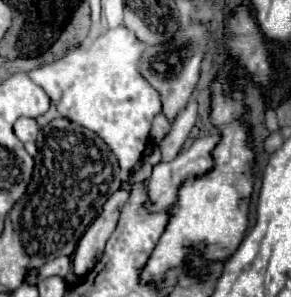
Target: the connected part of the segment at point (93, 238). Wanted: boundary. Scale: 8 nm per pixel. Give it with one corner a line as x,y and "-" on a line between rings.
118,189
104,203
102,213
88,227
88,231
80,239
80,245
76,247
76,253
72,255
72,271
74,271
74,275
84,277
92,269
92,265
96,265
96,261
100,259
100,255
104,251
104,245
106,245
110,233
116,229
120,209
124,207
126,199
128,199
128,193

